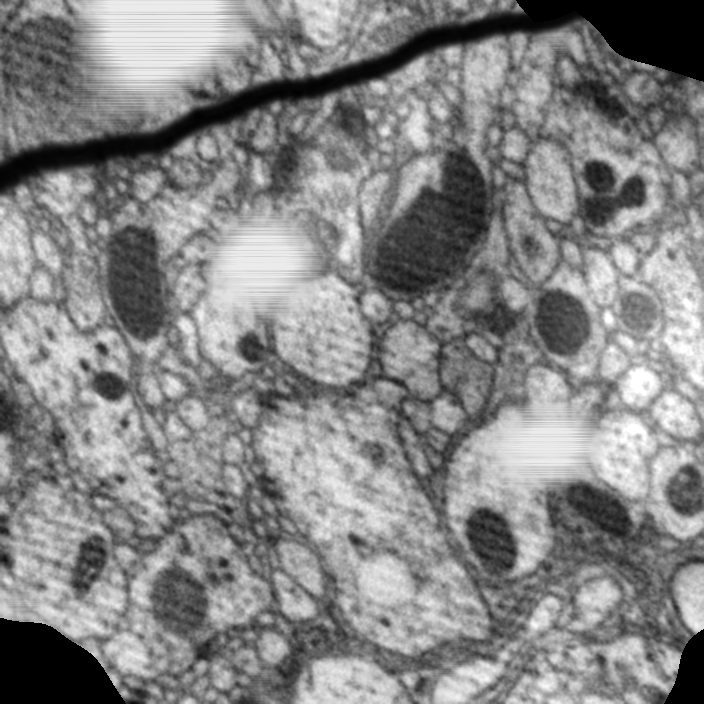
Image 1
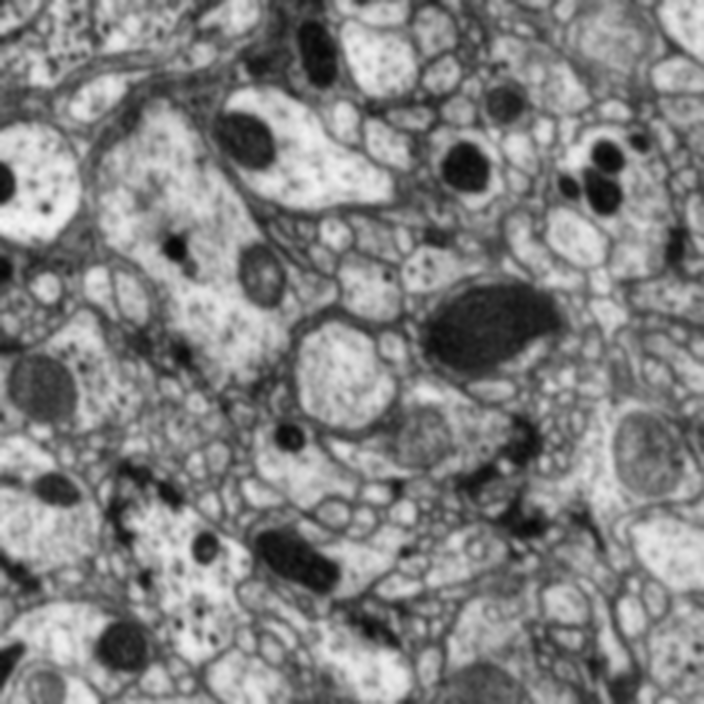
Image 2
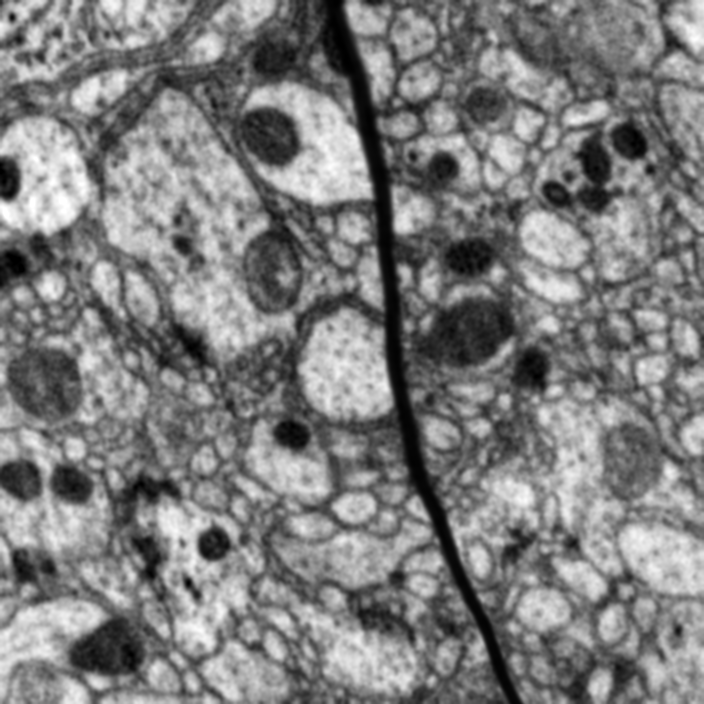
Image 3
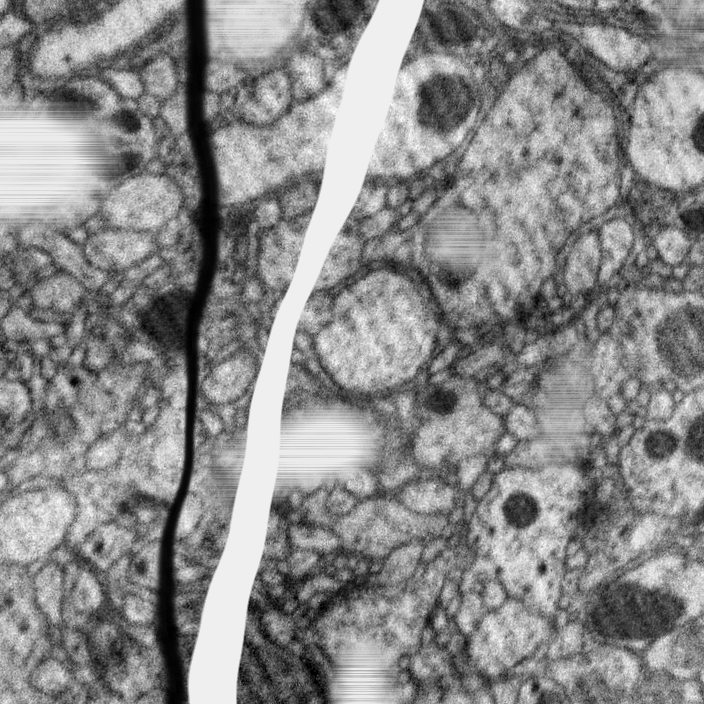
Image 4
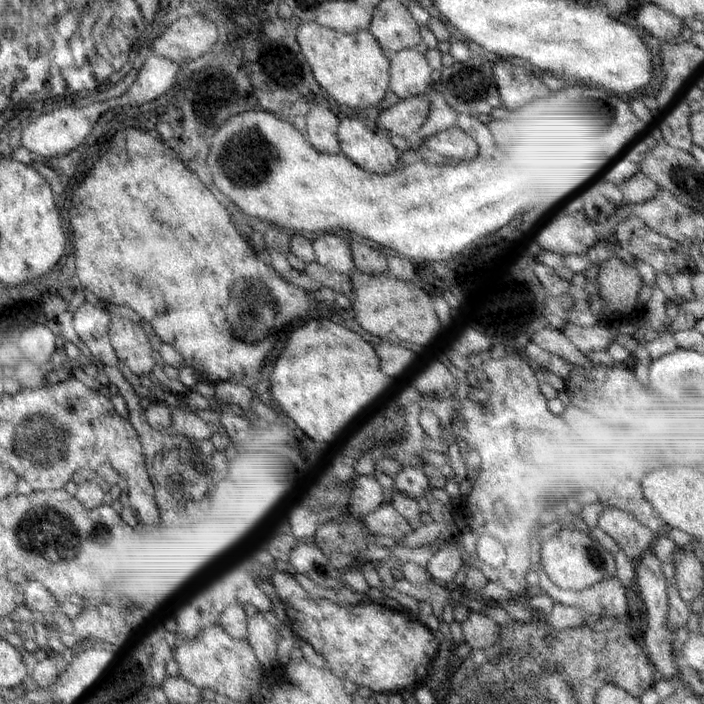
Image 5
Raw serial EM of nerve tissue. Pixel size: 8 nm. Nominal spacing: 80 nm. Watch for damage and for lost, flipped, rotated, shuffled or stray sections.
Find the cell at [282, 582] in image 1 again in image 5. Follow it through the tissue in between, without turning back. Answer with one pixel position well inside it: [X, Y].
[90, 322]

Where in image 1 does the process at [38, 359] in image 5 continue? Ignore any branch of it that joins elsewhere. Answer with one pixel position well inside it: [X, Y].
[272, 648]

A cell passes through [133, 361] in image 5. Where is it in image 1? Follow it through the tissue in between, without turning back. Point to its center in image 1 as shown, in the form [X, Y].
[298, 561]

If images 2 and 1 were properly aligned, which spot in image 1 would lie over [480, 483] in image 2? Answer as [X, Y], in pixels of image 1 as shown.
[286, 160]

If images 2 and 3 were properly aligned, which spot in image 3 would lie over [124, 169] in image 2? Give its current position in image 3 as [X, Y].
[133, 166]

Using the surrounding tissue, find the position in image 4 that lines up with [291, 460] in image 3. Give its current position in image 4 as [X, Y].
[427, 428]

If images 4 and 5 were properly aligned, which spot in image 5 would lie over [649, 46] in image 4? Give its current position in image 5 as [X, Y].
[27, 141]

